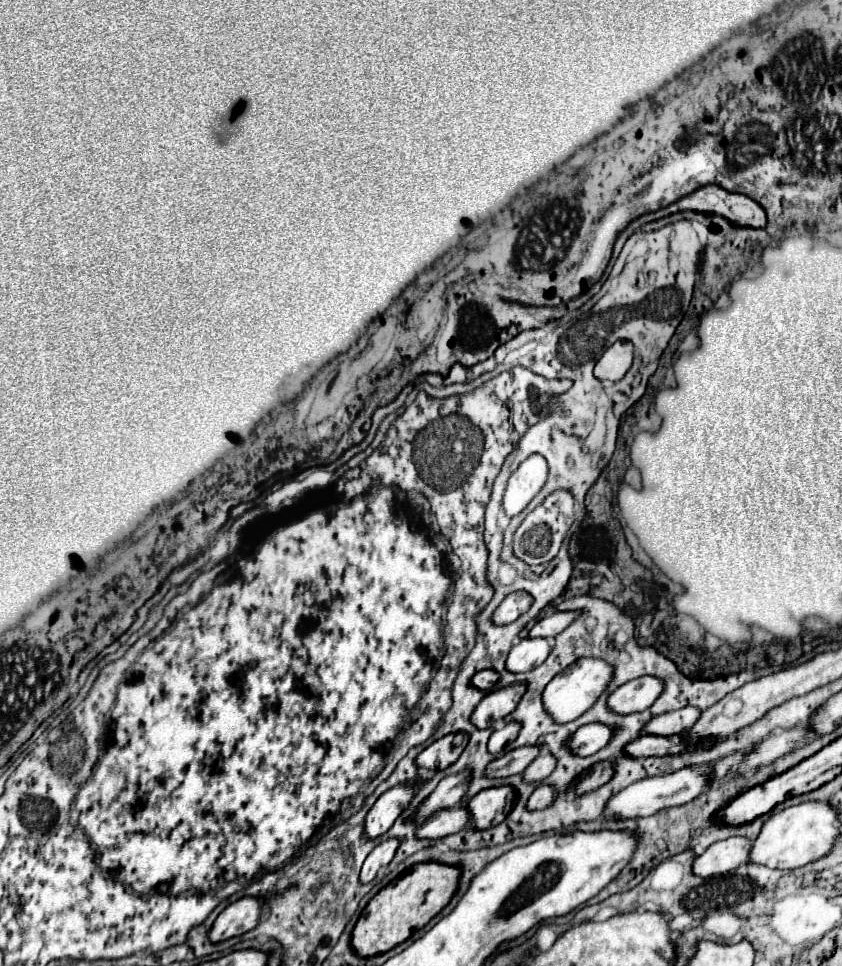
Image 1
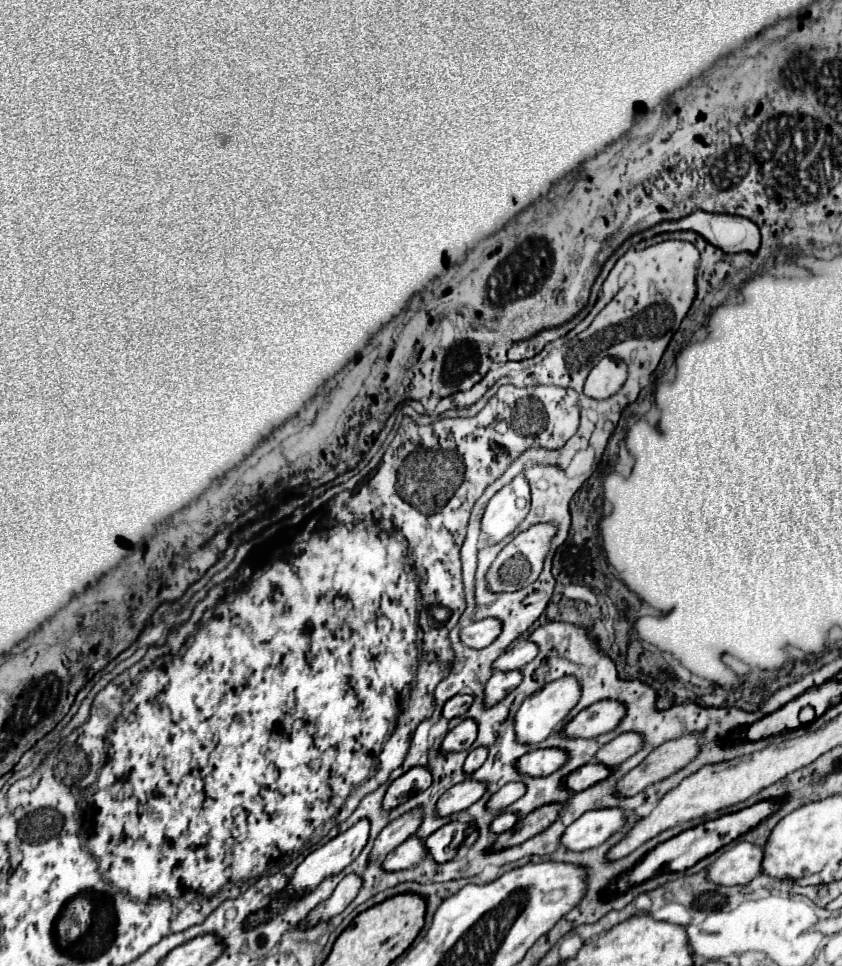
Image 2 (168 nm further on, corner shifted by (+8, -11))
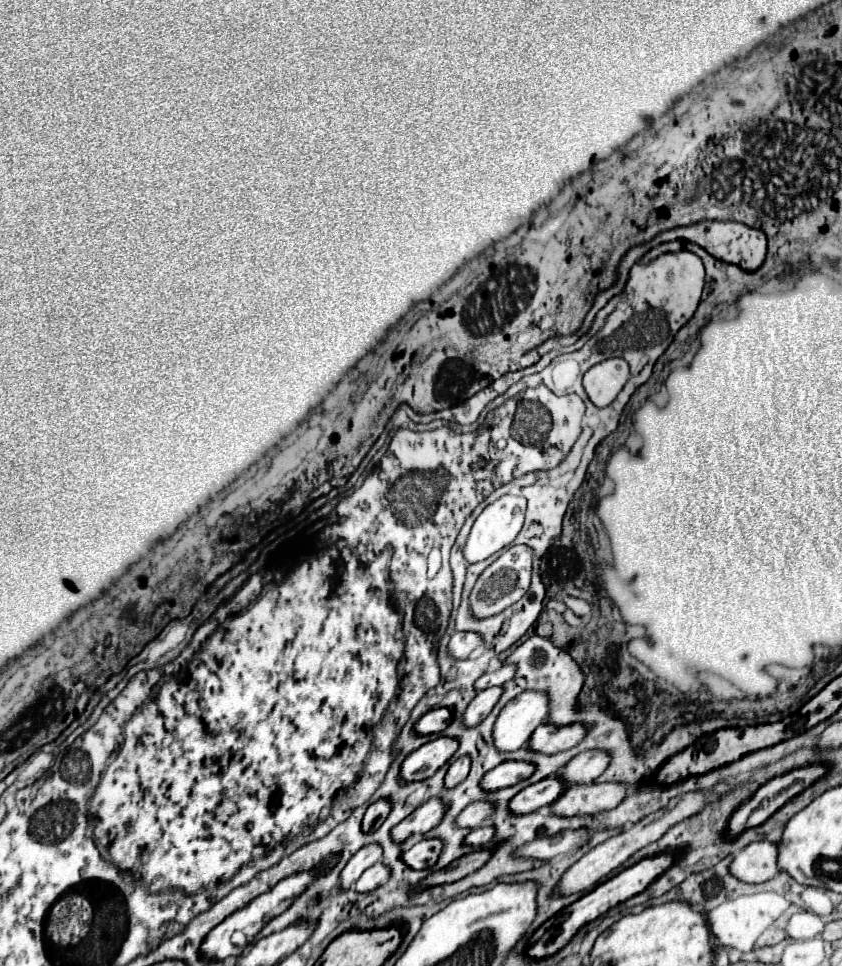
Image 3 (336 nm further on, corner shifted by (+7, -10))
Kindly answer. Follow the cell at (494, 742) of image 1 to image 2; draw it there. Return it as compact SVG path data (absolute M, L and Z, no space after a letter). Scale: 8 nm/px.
M474 748L474 750L470 750L470 754L468 754L468 758L466 758L464 766L462 766L464 774L470 776L474 770L478 770L484 764L484 760L486 760L486 748Z

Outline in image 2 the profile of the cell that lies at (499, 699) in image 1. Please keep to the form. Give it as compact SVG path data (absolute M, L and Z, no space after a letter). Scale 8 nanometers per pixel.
M464 720L460 722L454 730L450 730L440 746L440 754L448 754L448 752L462 752L468 750L472 746L472 742L476 740L476 722L474 720Z

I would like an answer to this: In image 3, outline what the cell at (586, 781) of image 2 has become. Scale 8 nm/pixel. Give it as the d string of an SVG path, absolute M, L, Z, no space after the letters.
M551 775L535 785L529 785L527 789L523 789L521 793L517 793L511 801L511 811L517 813L517 815L525 815L525 813L531 813L539 807L545 807L545 805L551 805L555 803L567 789L567 783L557 775Z

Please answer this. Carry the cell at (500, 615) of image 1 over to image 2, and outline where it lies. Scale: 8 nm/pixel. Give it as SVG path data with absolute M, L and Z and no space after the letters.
M484 618L478 622L472 622L468 626L464 626L460 630L460 642L468 648L486 648L488 644L492 644L498 634L502 632L502 624L496 618Z

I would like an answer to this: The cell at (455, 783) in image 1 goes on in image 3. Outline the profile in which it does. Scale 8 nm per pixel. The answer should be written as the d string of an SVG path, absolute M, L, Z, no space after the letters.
M369 843L363 849L359 849L341 873L341 887L349 889L351 883L357 881L365 869L369 869L381 859L381 855L383 855L383 847L379 843Z

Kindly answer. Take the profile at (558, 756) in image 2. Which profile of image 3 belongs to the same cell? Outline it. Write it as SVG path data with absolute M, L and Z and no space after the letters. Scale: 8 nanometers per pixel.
M505 761L485 775L485 779L481 781L481 787L489 789L489 791L509 787L509 785L515 785L515 783L531 777L533 773L535 773L535 765L529 761Z

